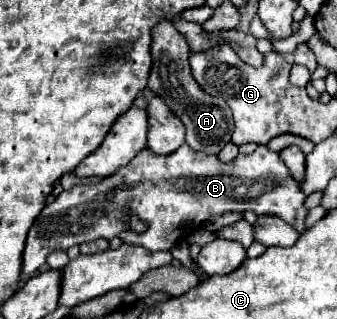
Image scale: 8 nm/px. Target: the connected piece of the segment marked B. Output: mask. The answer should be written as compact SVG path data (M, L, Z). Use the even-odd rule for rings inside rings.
M186 143L178 147L172 155L156 155L148 147L138 151L138 155L124 167L120 167L114 175L104 177L100 183L94 185L76 185L68 191L62 191L50 205L46 205L40 215L36 217L34 225L30 227L26 249L24 249L24 265L22 271L32 275L40 265L44 265L48 253L52 251L66 251L72 245L82 245L96 239L114 239L120 237L124 243L142 245L148 251L166 251L180 239L190 237L200 225L212 221L226 211L254 211L256 215L276 215L290 223L296 231L304 231L304 217L306 209L302 207L304 193L298 189L296 181L292 179L288 167L280 161L278 153L270 151L268 147L258 147L250 155L238 155L236 159L222 163L216 155L204 155L200 151L192 151ZM130 217L138 217L144 225L144 233L136 233L130 229Z

